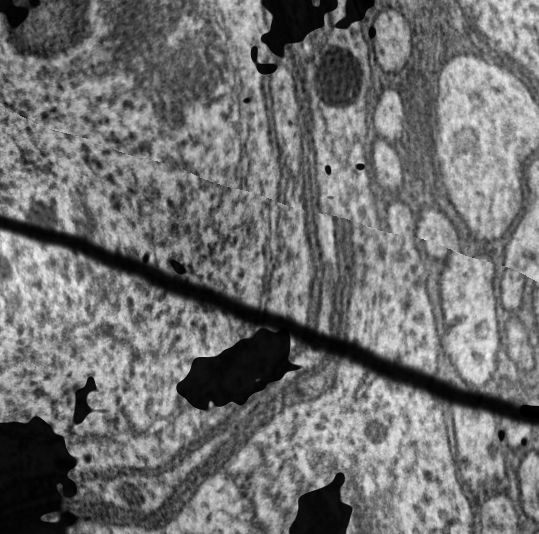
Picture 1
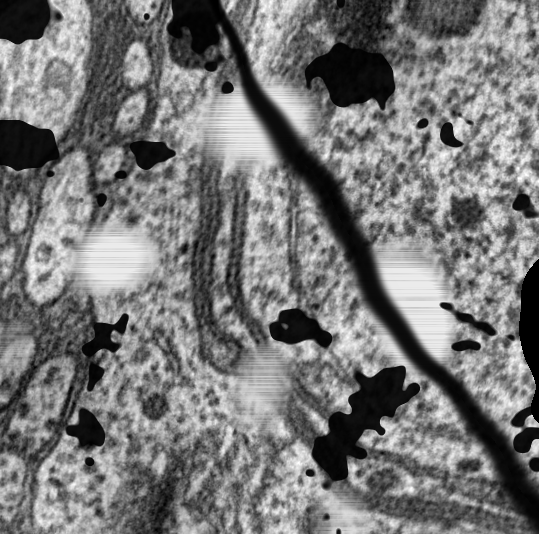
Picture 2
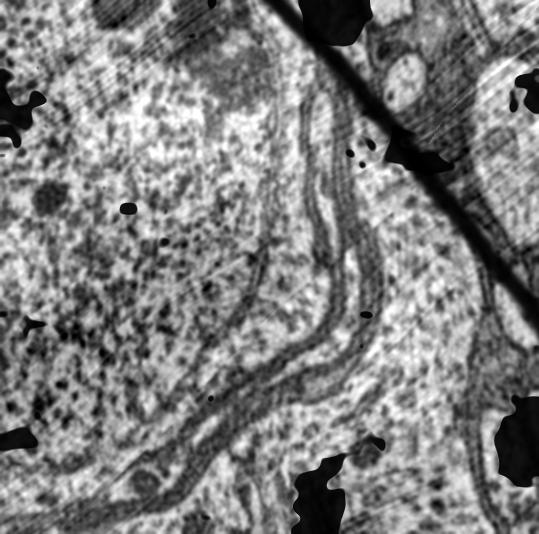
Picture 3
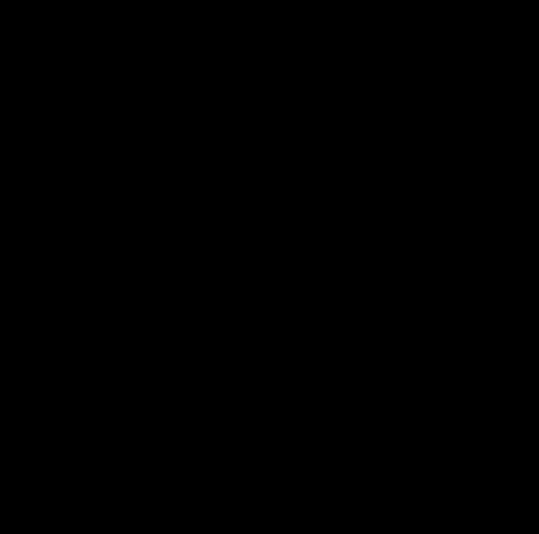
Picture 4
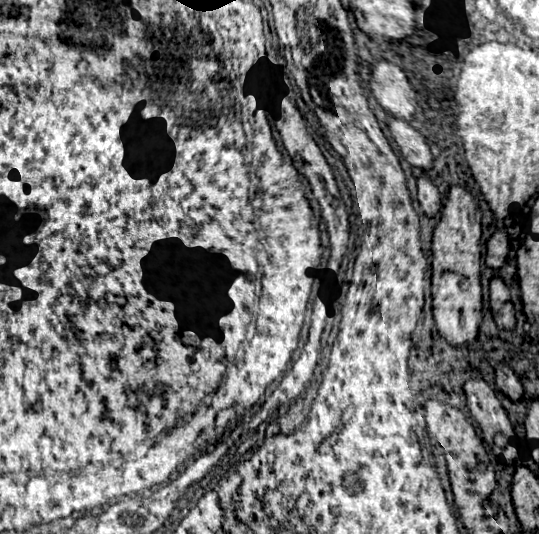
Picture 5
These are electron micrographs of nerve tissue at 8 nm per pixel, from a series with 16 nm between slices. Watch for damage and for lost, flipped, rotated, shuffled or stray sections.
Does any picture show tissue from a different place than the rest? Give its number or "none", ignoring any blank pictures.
none

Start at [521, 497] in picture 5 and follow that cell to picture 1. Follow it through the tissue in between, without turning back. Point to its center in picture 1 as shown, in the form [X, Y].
[538, 492]

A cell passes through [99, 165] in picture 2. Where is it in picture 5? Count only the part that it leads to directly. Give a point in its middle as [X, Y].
[429, 196]

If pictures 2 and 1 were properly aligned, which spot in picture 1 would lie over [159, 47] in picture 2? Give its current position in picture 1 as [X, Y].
[370, 92]

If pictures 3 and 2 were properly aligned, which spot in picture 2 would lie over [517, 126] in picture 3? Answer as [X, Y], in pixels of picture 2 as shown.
[46, 57]

